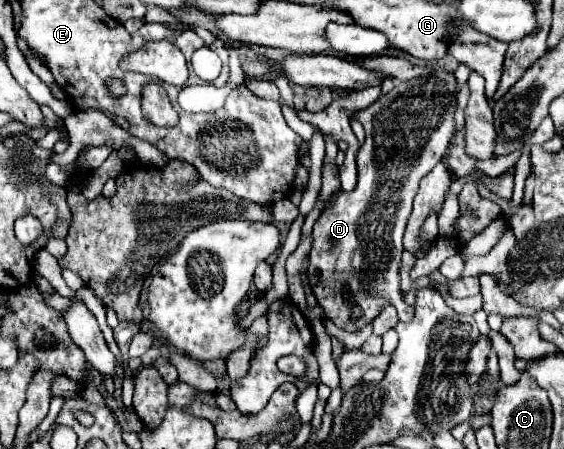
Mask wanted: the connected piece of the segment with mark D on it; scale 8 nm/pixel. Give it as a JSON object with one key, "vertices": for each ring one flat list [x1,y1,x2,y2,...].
{"vertices":[[440,72,436,76,414,78,400,82,388,94,382,94,372,106,360,110,354,118,362,122,366,130,366,142,358,150,358,184,352,192,338,192,334,200,322,210,312,232,310,268,308,280,314,288,318,304,326,310,326,316,344,330,358,330,364,326,364,296,376,296,372,302,392,302,400,320,412,320,412,306,400,298,400,256,402,236,408,216,412,212,412,200,418,190,418,182,428,174,446,154,454,132,456,100,452,100,452,72]]}

